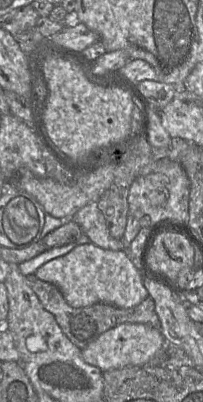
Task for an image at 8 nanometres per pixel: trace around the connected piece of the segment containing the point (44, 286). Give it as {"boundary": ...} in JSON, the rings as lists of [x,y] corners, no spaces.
{"boundary":[[[35,274],[26,277],[43,308],[54,315],[62,332],[80,350],[83,350],[88,344],[96,340],[102,333],[122,323],[142,323],[153,328],[160,328],[160,320],[155,312],[155,303],[150,296],[137,306],[128,309],[117,308],[105,303],[74,308],[67,303],[62,292],[55,285],[40,280]]]}

